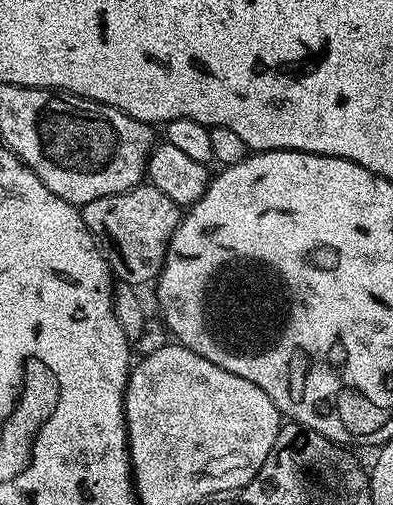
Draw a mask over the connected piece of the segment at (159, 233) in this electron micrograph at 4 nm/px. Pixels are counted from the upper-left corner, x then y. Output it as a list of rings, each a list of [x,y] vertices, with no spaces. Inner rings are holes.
[[[139,185],[108,197],[96,197],[96,201],[81,204],[82,220],[94,235],[106,256],[106,262],[118,283],[128,283],[141,288],[141,283],[153,284],[166,263],[166,251],[170,238],[180,222],[180,208],[165,193],[153,185]]]

